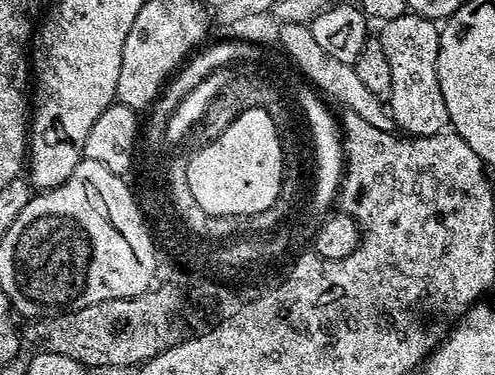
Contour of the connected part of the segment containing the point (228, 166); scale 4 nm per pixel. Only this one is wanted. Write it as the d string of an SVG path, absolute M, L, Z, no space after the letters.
M243 108L221 136L212 142L200 145L199 151L191 154L188 168L189 190L197 204L204 206L204 212L263 212L275 198L277 185L277 159L285 154L285 147L279 143L279 130L275 119L260 108Z

